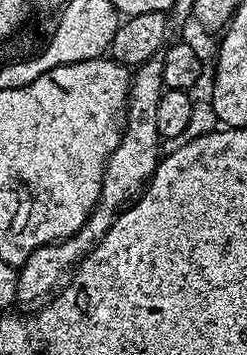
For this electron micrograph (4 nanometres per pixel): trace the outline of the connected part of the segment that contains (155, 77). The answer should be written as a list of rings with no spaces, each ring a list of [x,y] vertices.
[[[161,57],[148,60],[133,71],[130,80],[130,98],[124,111],[124,125],[121,127],[116,148],[110,151],[110,159],[106,161],[98,203],[94,205],[94,211],[88,216],[88,220],[84,220],[82,227],[72,237],[63,238],[61,242],[55,242],[52,246],[36,248],[36,252],[28,256],[25,264],[17,267],[16,302],[19,307],[34,308],[45,303],[63,285],[64,279],[86,257],[86,254],[92,252],[92,248],[96,248],[96,244],[104,238],[108,228],[112,228],[123,207],[154,177],[154,170],[160,161],[156,108],[160,104],[163,89]]]

